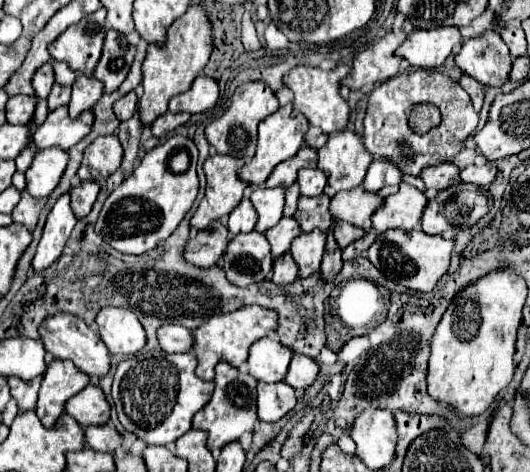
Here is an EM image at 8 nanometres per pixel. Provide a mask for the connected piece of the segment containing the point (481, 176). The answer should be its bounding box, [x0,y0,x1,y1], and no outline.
[460,162,498,188]

